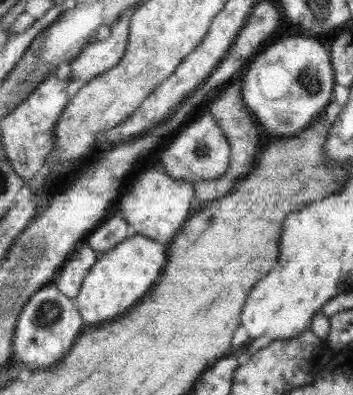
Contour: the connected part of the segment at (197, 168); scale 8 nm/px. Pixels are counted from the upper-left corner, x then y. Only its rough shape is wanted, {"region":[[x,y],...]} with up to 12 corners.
{"region":[[213,113],[197,115],[153,166],[203,181],[229,169],[231,145]]}

